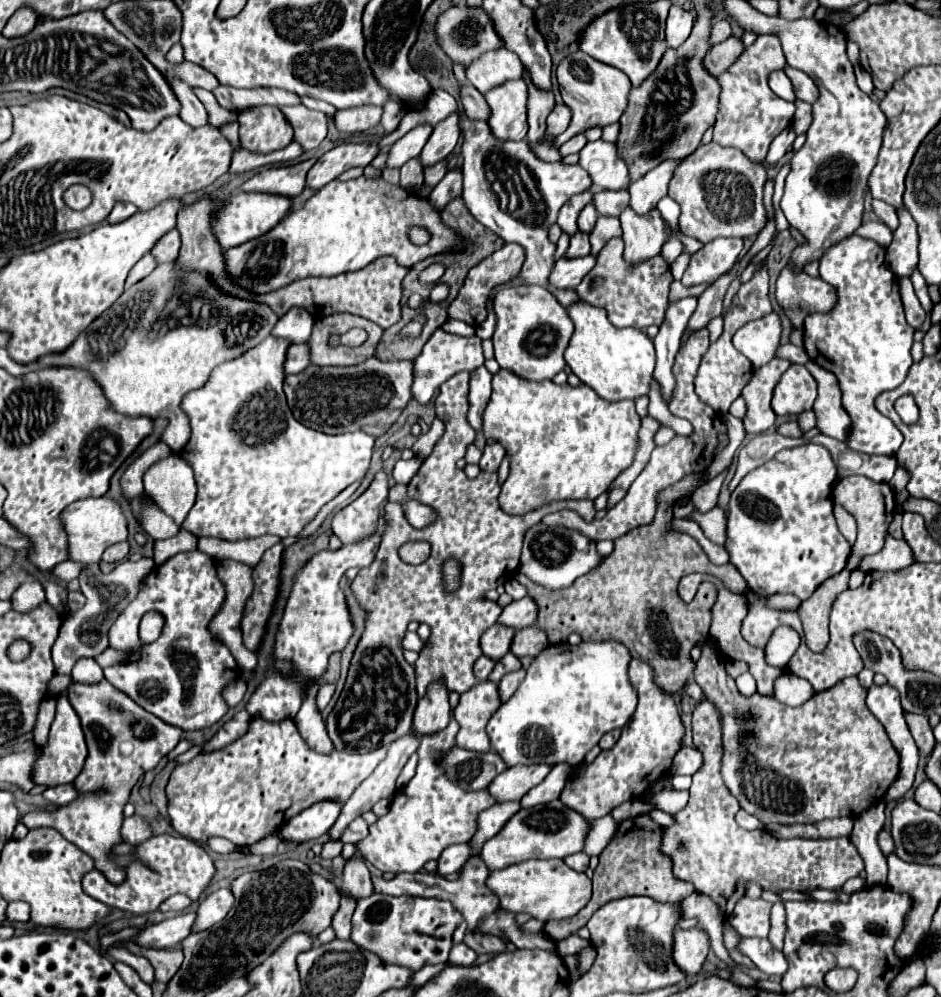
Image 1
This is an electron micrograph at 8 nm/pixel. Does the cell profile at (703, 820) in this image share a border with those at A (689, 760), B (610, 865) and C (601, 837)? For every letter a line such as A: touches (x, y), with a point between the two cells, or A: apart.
A: touches (702, 760)
B: touches (672, 863)
C: apart

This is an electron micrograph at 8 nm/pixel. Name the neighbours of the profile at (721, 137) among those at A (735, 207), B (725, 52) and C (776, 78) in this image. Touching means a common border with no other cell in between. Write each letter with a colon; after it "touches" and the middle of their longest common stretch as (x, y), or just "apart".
A: touches (738, 149)
B: touches (732, 63)
C: touches (773, 90)

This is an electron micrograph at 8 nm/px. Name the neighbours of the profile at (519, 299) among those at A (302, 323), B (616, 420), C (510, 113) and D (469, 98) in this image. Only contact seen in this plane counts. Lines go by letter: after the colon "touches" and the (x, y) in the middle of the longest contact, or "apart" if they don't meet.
A: apart
B: touches (524, 377)
C: apart
D: apart

